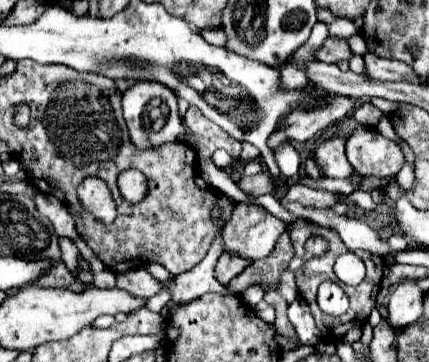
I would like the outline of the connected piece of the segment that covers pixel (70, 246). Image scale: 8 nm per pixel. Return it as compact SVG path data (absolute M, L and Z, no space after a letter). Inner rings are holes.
M61 237L59 239L59 247L61 247L61 261L67 265L67 269L75 269L77 267L77 253L79 253L79 249L75 247L75 243L71 241L71 239L67 239L67 237Z

